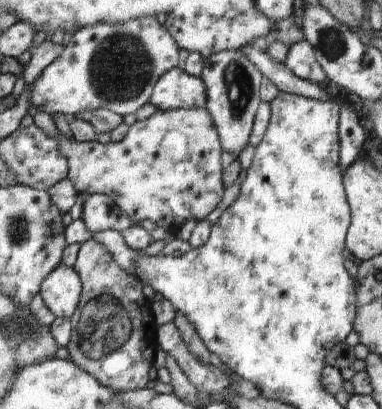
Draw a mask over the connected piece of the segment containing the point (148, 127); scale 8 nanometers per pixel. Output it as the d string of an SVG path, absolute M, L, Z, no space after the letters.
M169 109L158 110L143 121L135 121L128 128L125 138L119 142L99 143L97 140L81 142L70 139L60 133L50 114L39 111L35 114L34 125L43 129L48 135L62 139L61 150L69 164L68 179L74 183L76 190L92 195L103 193L132 220L151 220L159 227L171 228L179 222L191 220L203 221L203 218L217 208L223 198L221 182L221 147L219 134L210 112L205 109Z

